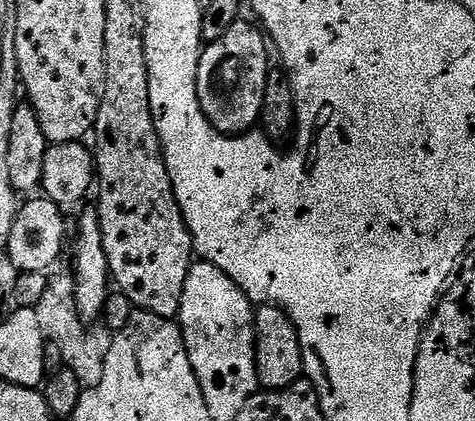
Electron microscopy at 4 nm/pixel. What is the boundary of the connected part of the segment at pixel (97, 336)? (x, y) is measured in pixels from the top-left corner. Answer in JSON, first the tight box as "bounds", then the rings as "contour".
{"bounds":[34,273,114,391],"contour":[[[56,273],[49,275],[47,290],[34,308],[34,312],[45,343],[54,344],[58,348],[63,360],[61,363],[75,372],[75,378],[79,380],[83,391],[93,390],[101,383],[114,332],[113,329],[96,324],[91,327],[92,333],[88,334],[89,327],[81,320],[77,311],[73,275]]]}

